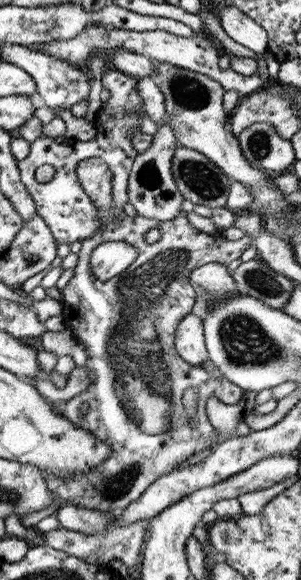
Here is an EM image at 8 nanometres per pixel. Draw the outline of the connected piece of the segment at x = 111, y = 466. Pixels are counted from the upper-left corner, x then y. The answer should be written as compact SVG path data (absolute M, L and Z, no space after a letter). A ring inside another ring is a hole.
M98 157L80 160L76 164L76 176L82 190L97 207L96 211L100 213L100 230L81 243L72 276L61 291L64 298L65 321L68 321L65 325L74 332L76 338L80 339L84 346L87 354L84 367L88 369L89 374L88 388L80 395L64 402L61 414L76 428L86 430L97 440L104 442L111 449L111 454L97 468L84 475L65 480L56 479L51 475L42 475L46 489L52 493L52 506L26 514L22 520L26 529L33 528L38 520L55 512L54 505L58 499L64 499L78 507L100 511L116 512L126 508L130 502L140 497L144 489L154 480L179 468L180 464L192 454L203 452L206 448L214 449L223 442L224 439L219 438L219 434L208 423L205 416L205 402L210 396L226 405L236 405L243 398L242 390L231 382L214 379L202 367L196 368L184 362L174 348L174 329L186 313L192 312L195 304L195 290L190 286L187 276L195 268L204 264L212 262L227 264L231 260L236 260L250 246L250 236L244 235L236 241L222 240L212 234L196 230L182 214L175 216L172 220L159 221L144 218L137 213L131 217L122 212L122 218L114 220L111 210L108 165ZM154 226L160 230L160 237L153 243L146 242L144 234ZM110 240L128 242L135 248L137 257L123 272L112 276L109 280L101 281L90 272L90 253L102 242L110 242ZM188 388L194 388L197 395L195 401L197 412L193 416L185 414L185 405L182 402L184 392ZM81 405L87 405L85 412L81 412Z

